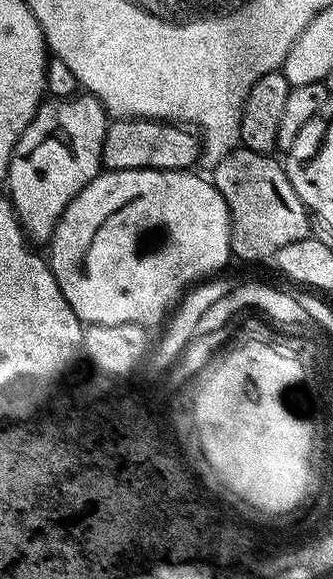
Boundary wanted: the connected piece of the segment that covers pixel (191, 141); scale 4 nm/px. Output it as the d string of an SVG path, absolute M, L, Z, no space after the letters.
M115 119L108 122L103 142L103 167L108 171L186 171L201 159L201 139L194 130L158 119Z

